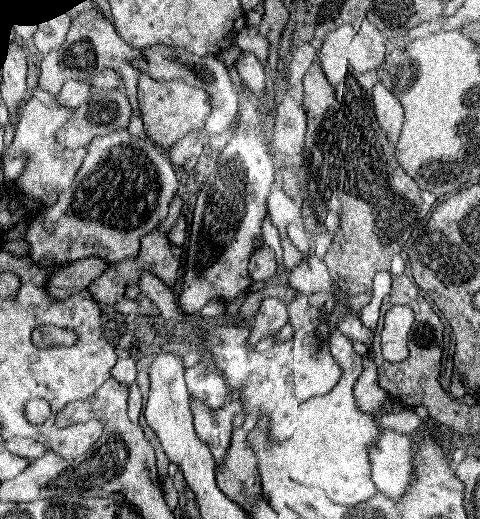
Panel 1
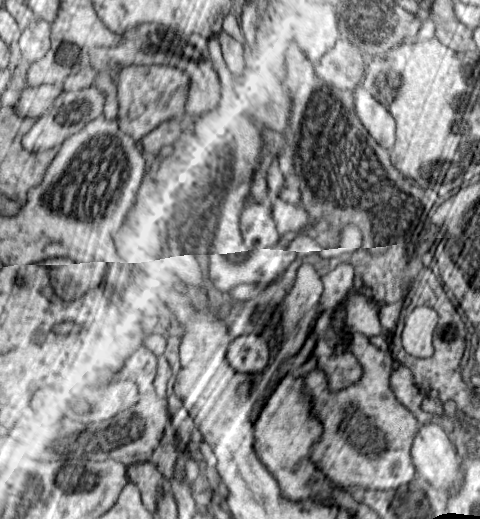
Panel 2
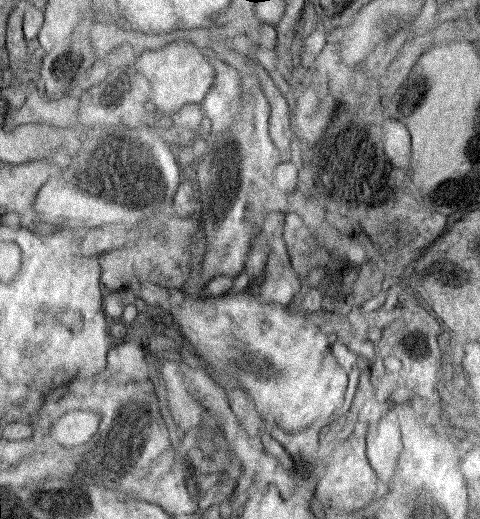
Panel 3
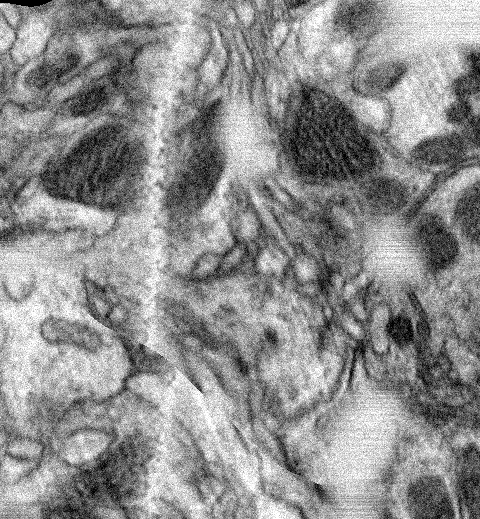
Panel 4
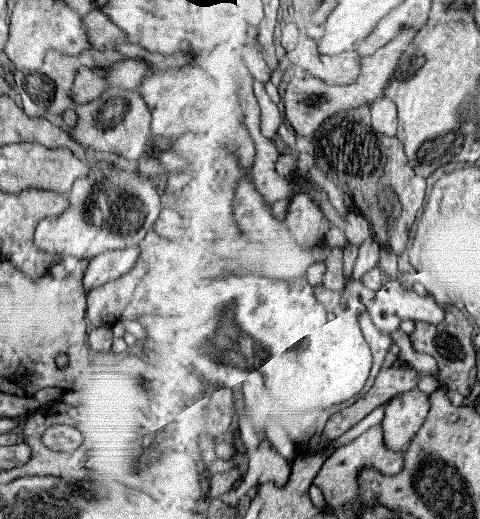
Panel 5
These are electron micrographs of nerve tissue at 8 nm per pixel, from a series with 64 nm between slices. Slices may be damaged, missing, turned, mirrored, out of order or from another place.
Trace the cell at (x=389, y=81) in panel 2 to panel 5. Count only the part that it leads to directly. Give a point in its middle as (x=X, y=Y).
(x=454, y=99)

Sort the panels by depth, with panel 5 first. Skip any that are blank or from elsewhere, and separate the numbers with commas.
5, 3, 4, 1, 2

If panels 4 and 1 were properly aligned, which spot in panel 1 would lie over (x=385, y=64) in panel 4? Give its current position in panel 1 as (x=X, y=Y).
(x=410, y=63)

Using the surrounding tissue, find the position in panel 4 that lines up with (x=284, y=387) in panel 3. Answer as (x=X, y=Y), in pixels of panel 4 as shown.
(x=285, y=367)

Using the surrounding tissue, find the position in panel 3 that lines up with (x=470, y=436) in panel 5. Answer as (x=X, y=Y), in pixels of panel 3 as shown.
(x=446, y=455)

